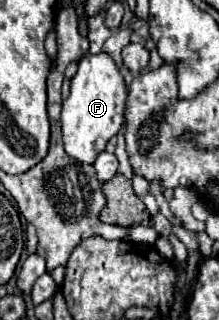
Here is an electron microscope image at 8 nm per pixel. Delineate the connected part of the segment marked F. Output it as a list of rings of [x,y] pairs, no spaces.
[[[100,52],[94,56],[84,56],[76,76],[72,78],[70,96],[64,100],[60,116],[64,150],[70,158],[82,164],[94,164],[98,154],[106,148],[108,140],[116,136],[124,124],[126,96],[126,82],[110,54]]]

